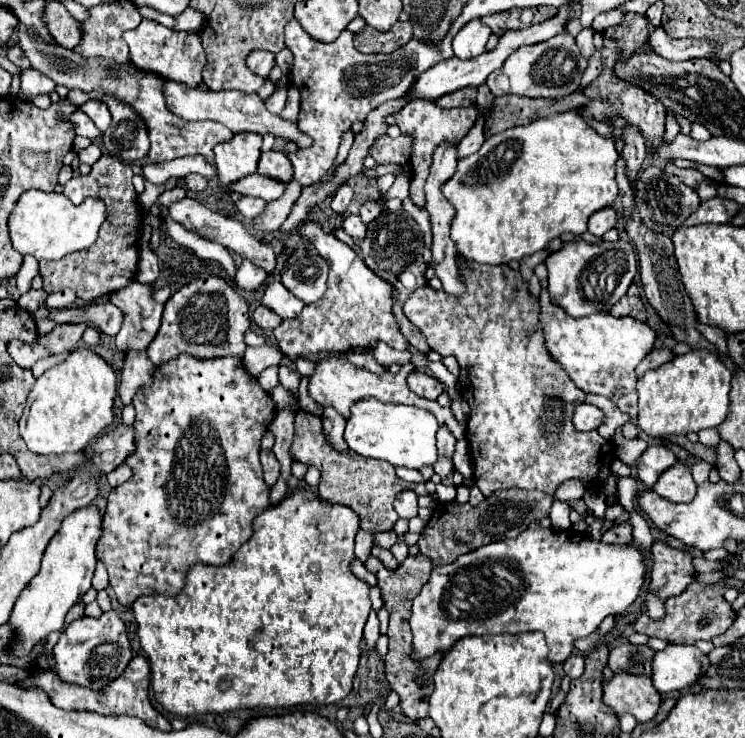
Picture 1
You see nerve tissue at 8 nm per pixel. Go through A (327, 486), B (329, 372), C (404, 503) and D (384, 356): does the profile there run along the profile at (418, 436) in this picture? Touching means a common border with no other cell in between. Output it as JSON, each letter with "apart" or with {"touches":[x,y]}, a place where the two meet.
{"A":{"touches":[373,458]},"B":{"touches":[394,403]},"C":"apart","D":"apart"}

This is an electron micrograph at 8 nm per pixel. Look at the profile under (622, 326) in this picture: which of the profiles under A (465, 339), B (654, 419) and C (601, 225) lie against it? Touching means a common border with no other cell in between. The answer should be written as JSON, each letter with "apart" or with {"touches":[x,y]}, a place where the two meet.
{"A":{"touches":[552,355]},"B":{"touches":[638,400]},"C":"apart"}

